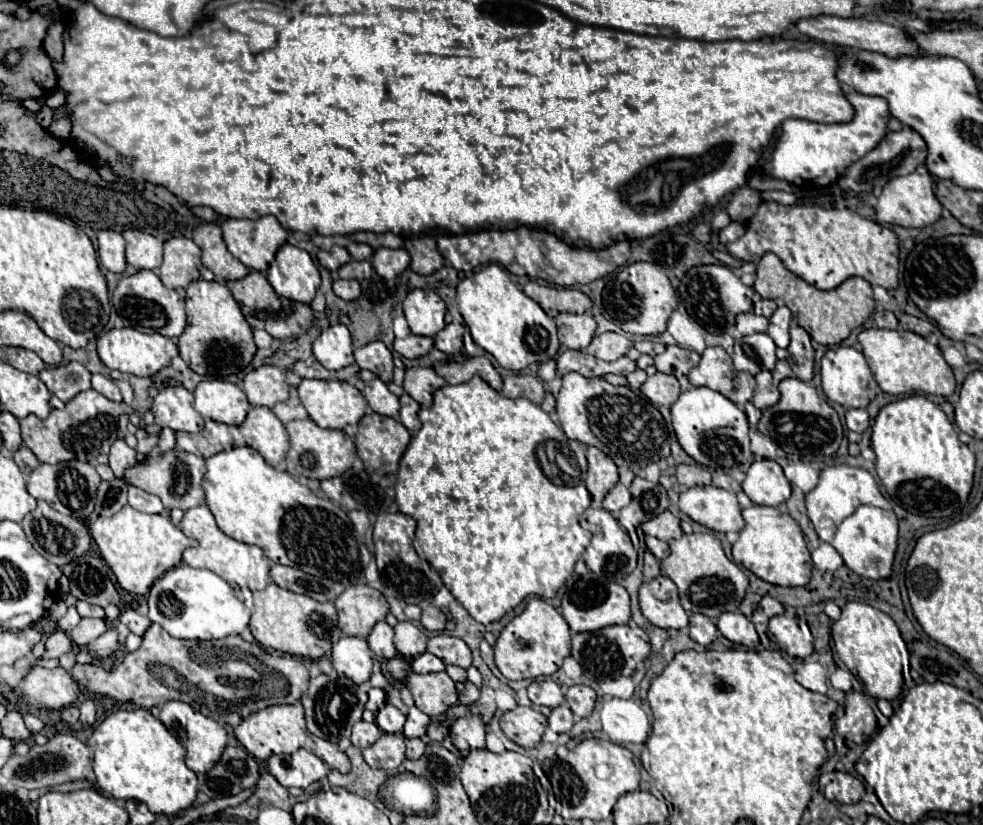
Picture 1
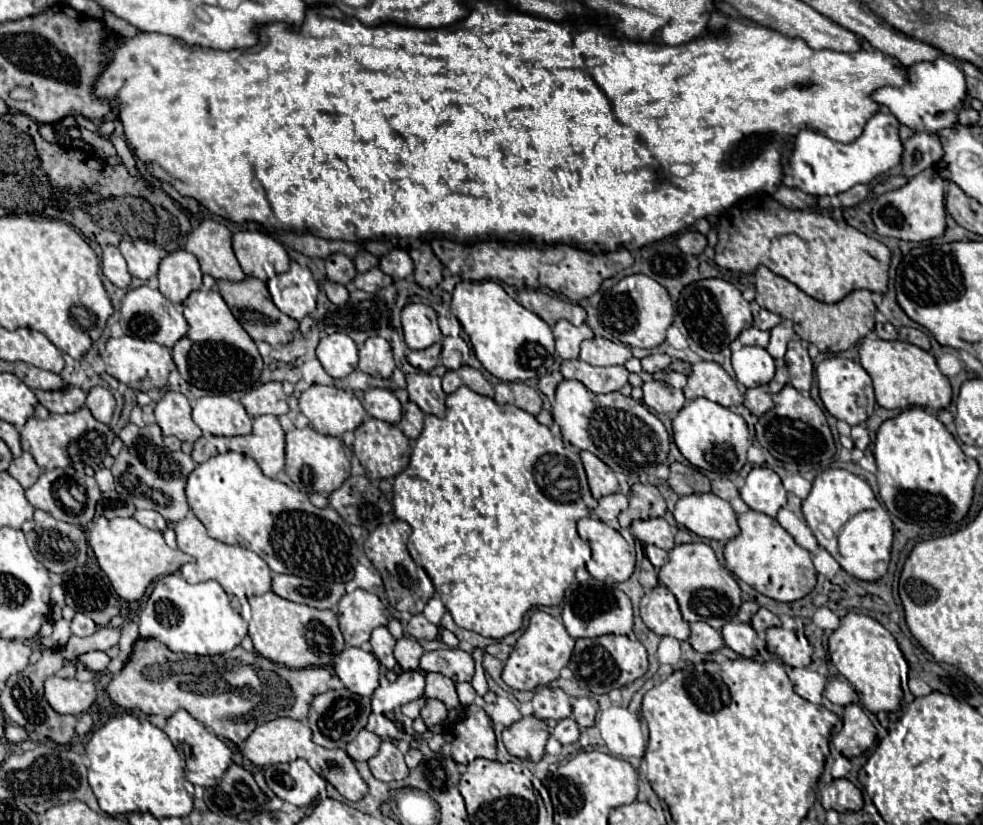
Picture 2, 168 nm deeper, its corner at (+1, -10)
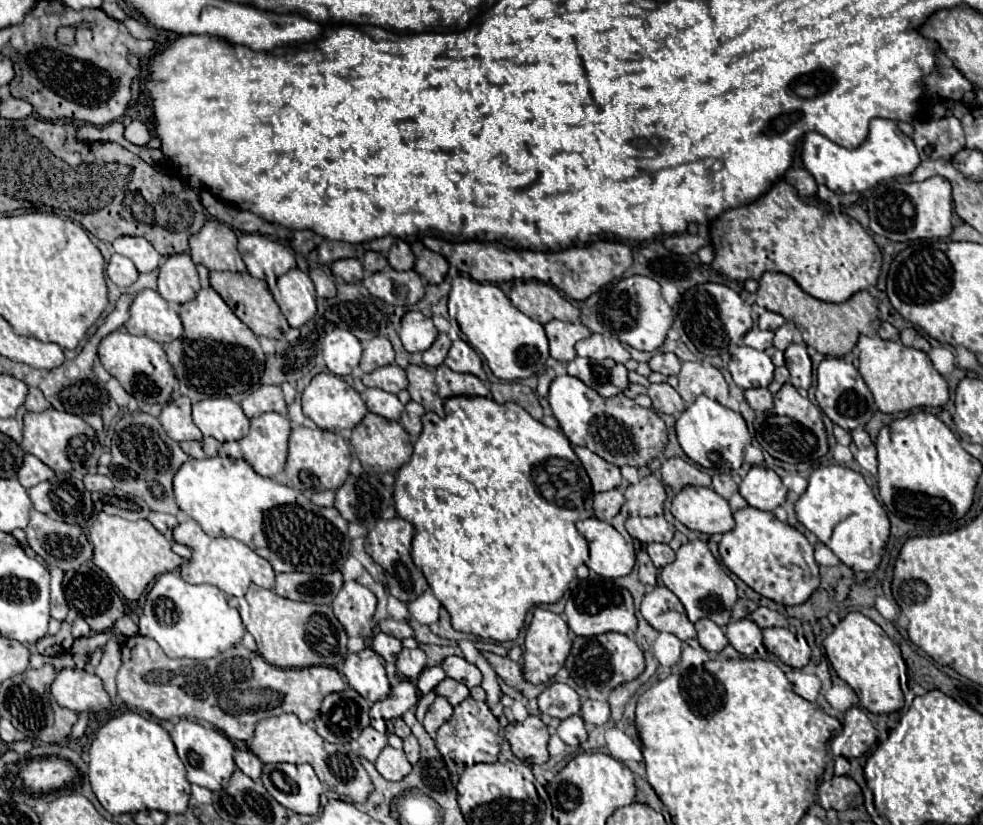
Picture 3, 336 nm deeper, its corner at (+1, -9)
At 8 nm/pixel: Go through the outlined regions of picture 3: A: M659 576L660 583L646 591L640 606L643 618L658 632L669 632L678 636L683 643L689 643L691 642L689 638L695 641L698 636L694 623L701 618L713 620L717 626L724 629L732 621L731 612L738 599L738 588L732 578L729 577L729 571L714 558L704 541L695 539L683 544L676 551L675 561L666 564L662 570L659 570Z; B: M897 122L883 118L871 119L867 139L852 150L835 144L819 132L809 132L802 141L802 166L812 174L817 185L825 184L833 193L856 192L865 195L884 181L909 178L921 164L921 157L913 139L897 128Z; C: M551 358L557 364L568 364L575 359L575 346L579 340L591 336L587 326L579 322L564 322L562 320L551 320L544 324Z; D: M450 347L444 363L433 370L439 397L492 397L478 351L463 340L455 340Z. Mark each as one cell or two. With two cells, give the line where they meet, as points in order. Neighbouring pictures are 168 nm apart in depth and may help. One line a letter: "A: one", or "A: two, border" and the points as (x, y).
A: two, border (659, 583), (663, 584), (679, 600), (686, 616), (693, 623)
B: one
C: one
D: two, border (443, 363), (455, 371), (469, 372), (476, 375), (488, 386)

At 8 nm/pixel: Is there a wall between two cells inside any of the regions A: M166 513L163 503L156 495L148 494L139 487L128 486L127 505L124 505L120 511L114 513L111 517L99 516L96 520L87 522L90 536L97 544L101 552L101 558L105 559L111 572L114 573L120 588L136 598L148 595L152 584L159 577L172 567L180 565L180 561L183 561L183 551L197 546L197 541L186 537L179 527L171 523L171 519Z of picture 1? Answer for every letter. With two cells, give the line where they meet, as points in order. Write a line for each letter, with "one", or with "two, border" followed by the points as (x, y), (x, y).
A: two, border (127, 504), (142, 512), (165, 514)

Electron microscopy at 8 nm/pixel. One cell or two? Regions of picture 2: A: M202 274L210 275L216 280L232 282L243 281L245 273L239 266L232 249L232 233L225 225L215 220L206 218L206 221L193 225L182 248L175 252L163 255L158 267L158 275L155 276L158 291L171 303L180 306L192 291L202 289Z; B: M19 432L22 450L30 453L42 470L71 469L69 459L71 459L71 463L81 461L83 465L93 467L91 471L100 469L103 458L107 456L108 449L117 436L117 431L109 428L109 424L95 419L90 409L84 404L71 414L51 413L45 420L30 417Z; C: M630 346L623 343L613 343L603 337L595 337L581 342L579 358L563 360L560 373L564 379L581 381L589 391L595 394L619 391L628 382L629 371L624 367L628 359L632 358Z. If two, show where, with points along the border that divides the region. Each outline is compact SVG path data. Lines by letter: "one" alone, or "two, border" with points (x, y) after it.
A: two, border (182, 247), (196, 258), (202, 273)
B: one
C: two, border (577, 358), (599, 366), (612, 364), (623, 366)

